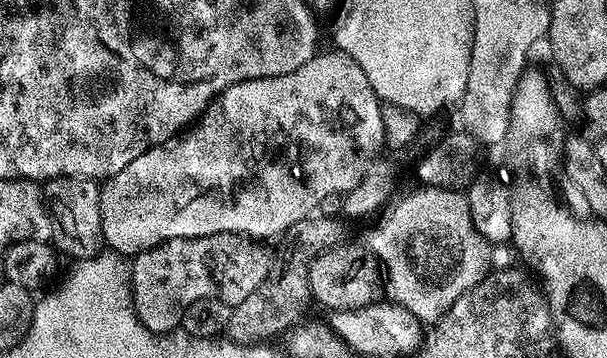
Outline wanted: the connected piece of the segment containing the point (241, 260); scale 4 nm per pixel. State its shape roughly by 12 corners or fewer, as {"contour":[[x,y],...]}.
{"contour":[[243,235],[169,239],[131,263],[133,307],[178,330],[203,297],[235,305],[269,276]]}

